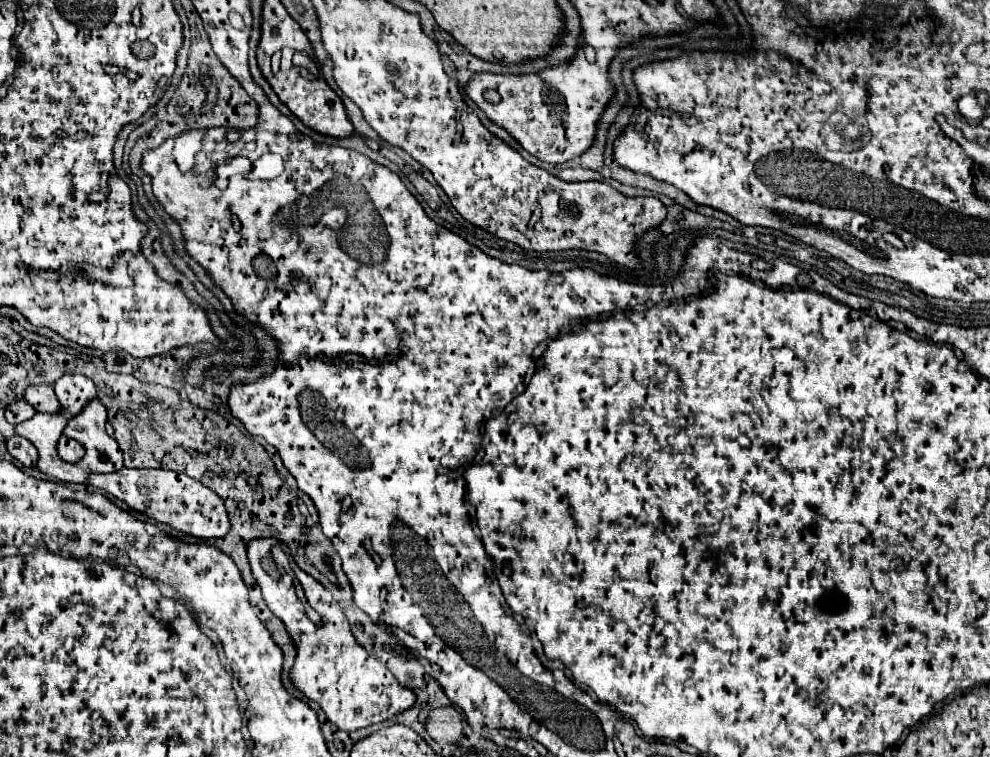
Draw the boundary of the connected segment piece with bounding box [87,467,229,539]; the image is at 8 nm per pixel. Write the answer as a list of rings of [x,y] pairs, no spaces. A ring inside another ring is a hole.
[[[127,469],[109,475],[91,475],[89,485],[111,493],[113,497],[125,501],[131,509],[165,523],[177,531],[199,539],[216,539],[229,531],[229,519],[221,497],[199,481],[165,469]]]

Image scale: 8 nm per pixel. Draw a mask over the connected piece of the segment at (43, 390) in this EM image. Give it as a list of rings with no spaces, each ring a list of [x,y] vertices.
[[[33,385],[29,391],[25,391],[25,401],[35,407],[39,413],[57,413],[59,403],[53,393],[51,385]]]

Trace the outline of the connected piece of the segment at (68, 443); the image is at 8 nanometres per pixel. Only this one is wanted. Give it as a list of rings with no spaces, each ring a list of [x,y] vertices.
[[[61,435],[57,451],[59,451],[61,459],[67,461],[67,463],[77,463],[83,457],[83,453],[85,453],[85,449],[83,449],[81,443],[77,443],[75,439],[69,439],[65,435]]]

